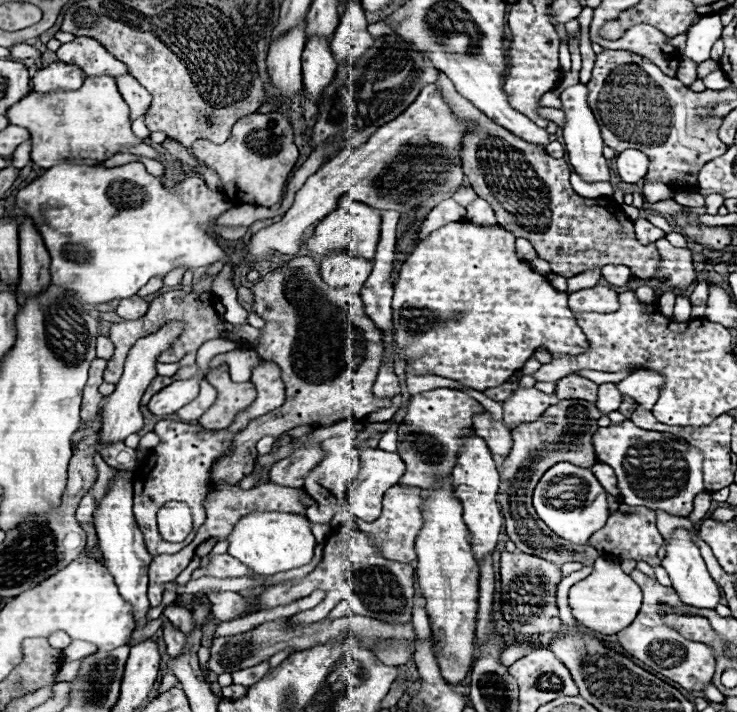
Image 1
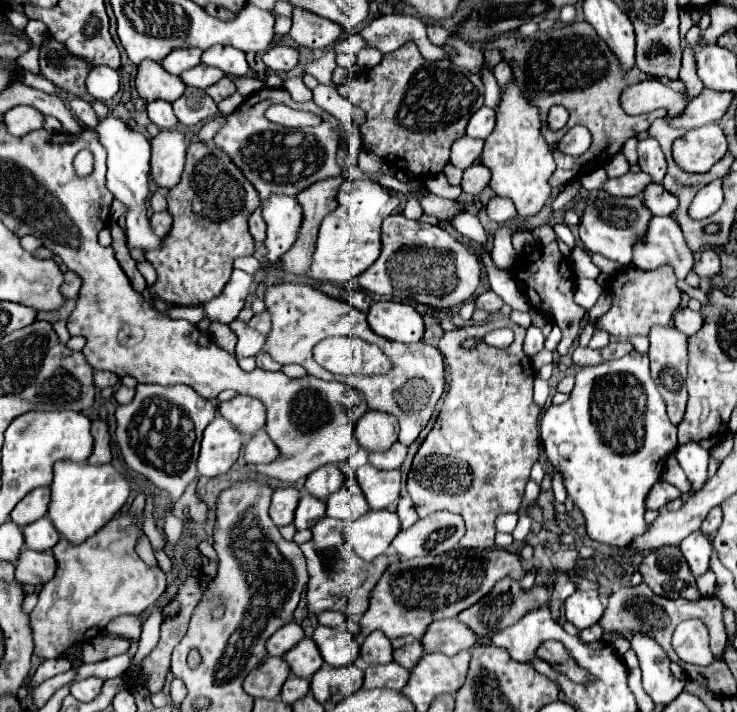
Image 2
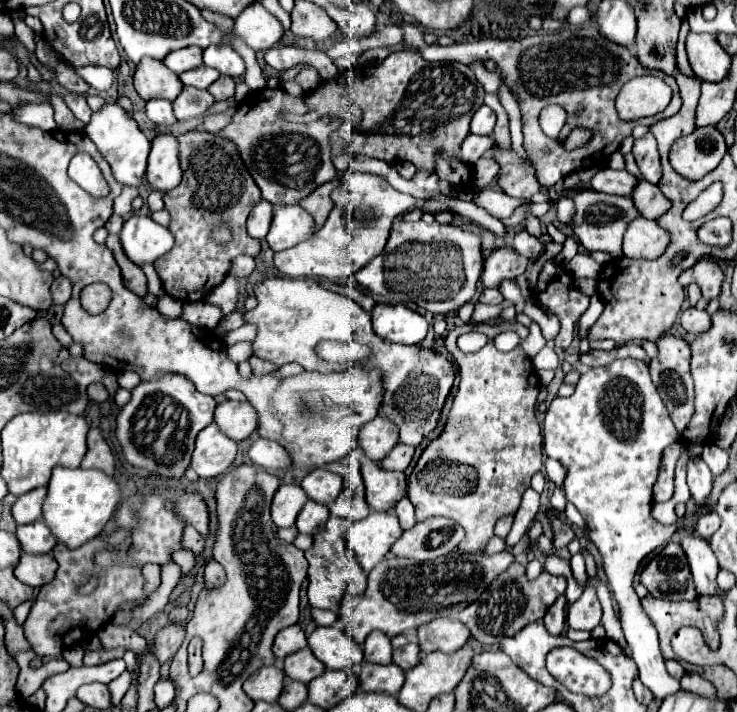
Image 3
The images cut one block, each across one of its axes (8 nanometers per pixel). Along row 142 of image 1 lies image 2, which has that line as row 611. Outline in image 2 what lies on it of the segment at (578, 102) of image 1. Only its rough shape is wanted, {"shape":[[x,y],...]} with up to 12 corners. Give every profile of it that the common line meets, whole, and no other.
{"shape":[[596,590],[566,600],[566,620],[578,630],[598,624],[604,614]]}

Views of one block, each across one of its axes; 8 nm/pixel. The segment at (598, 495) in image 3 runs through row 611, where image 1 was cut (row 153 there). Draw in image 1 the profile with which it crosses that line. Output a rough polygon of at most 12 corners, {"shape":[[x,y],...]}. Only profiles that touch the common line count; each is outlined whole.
{"shape":[[624,150],[616,158],[624,182],[636,184],[648,172],[640,150]]}

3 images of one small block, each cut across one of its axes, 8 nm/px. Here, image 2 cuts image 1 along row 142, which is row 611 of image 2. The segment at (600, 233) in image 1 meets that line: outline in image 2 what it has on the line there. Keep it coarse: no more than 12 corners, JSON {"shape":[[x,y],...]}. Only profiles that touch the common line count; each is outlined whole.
{"shape":[[496,582],[476,606],[458,614],[478,638],[516,624],[548,604],[546,584],[522,590]]}

